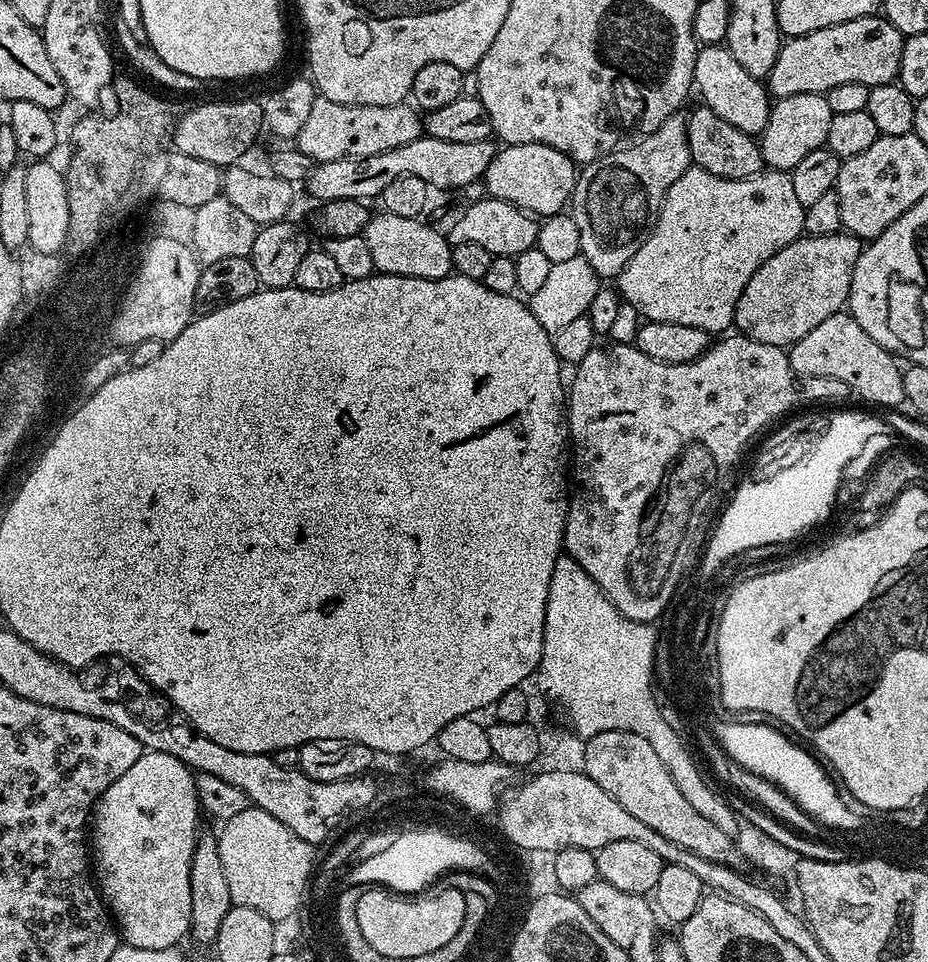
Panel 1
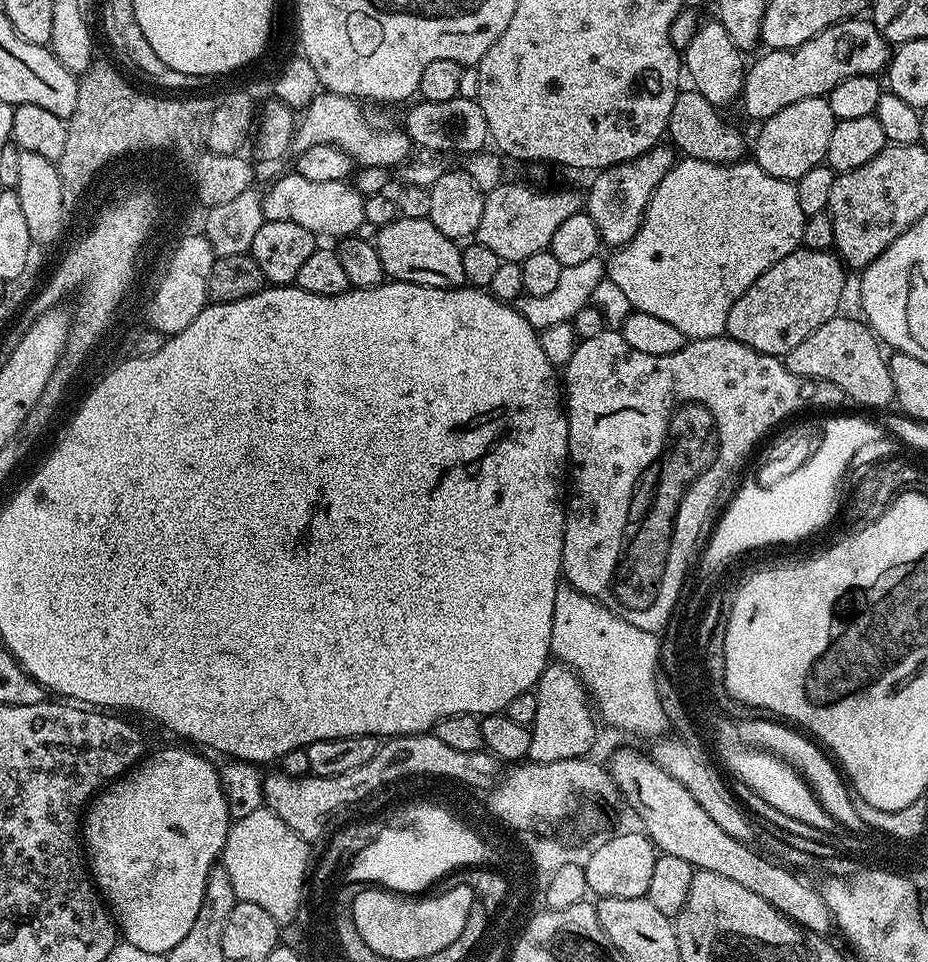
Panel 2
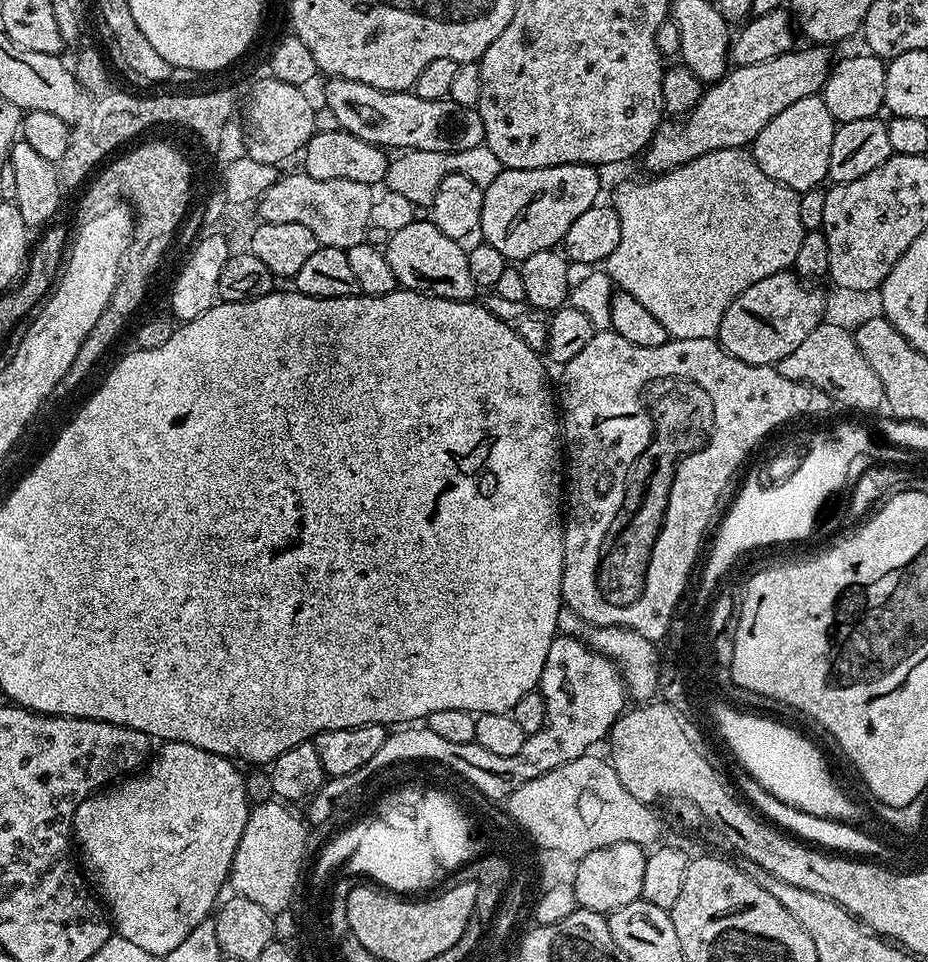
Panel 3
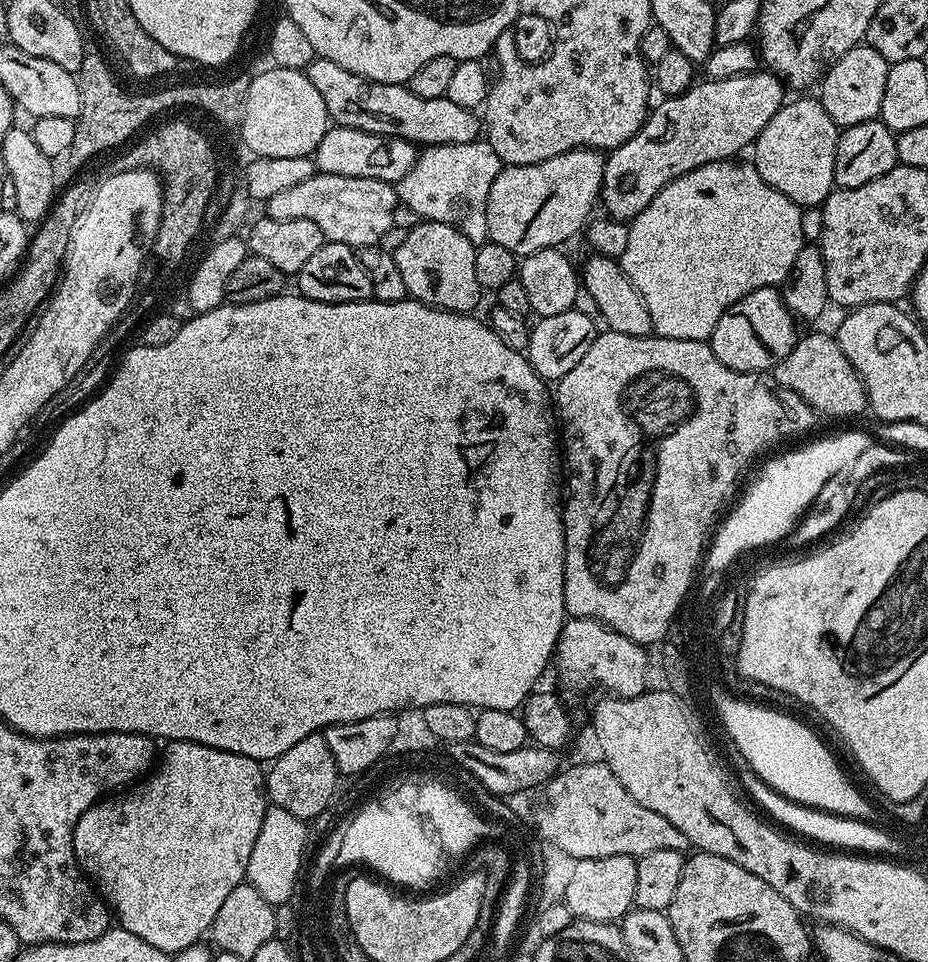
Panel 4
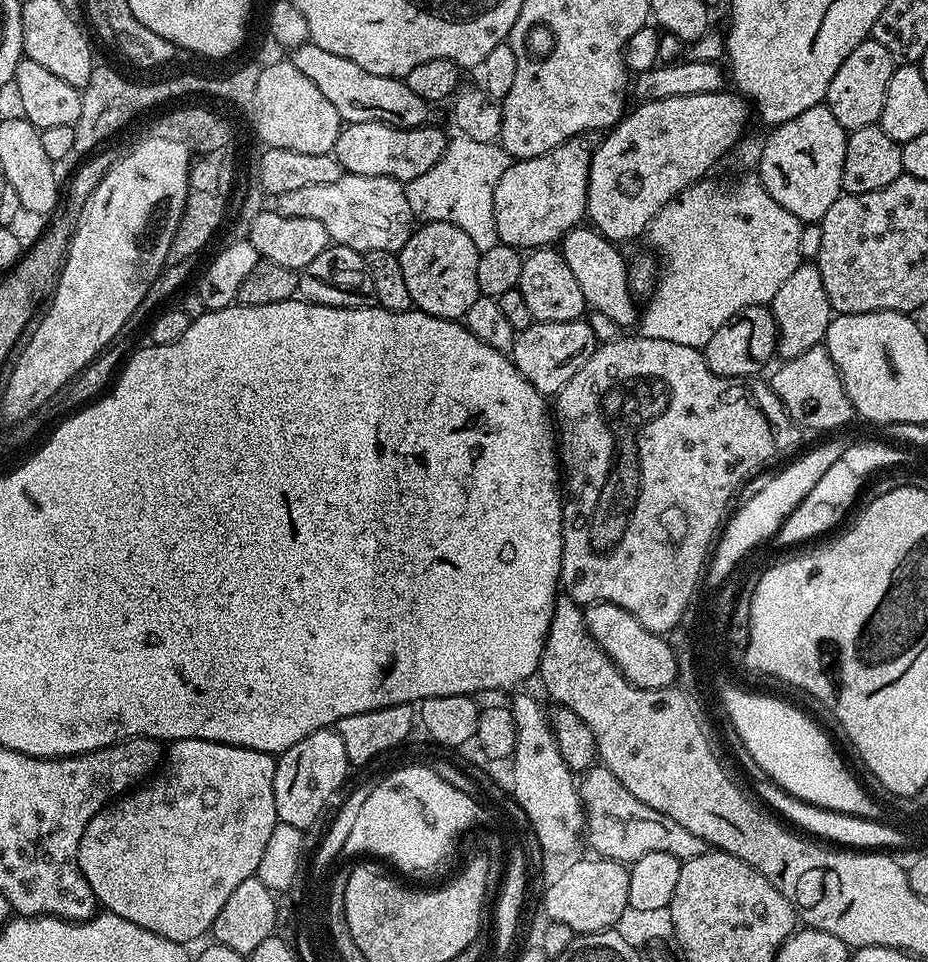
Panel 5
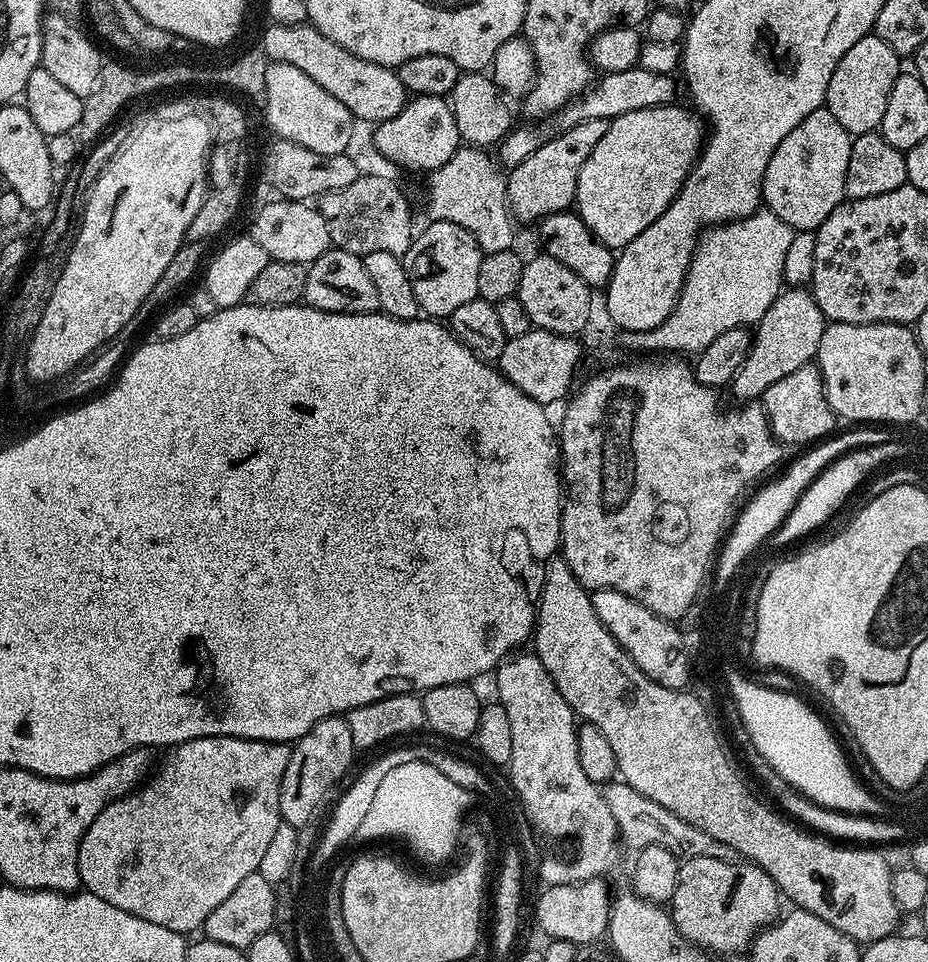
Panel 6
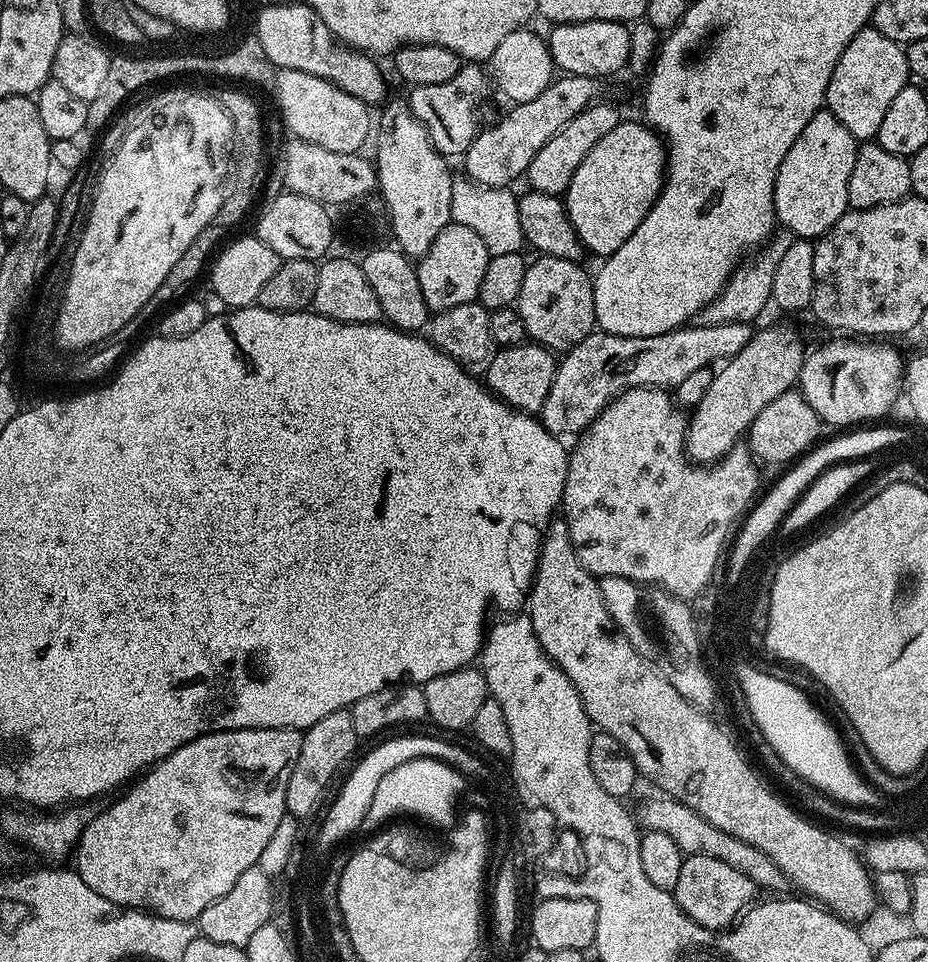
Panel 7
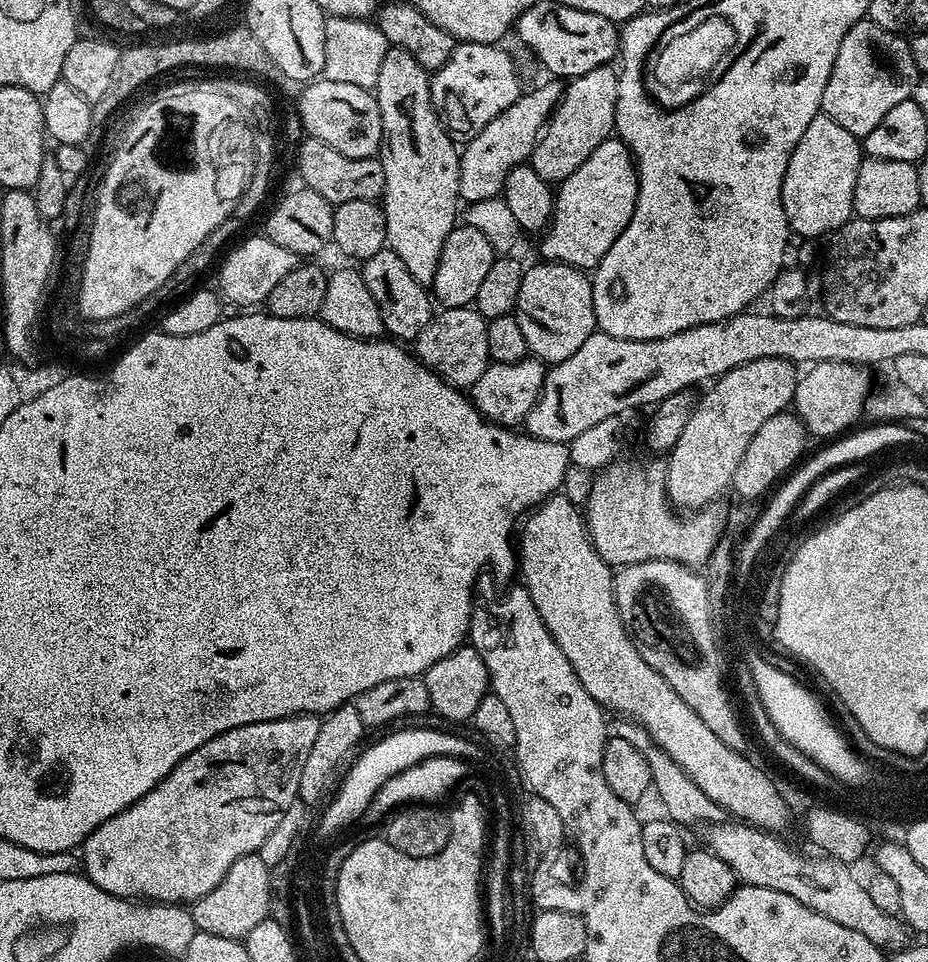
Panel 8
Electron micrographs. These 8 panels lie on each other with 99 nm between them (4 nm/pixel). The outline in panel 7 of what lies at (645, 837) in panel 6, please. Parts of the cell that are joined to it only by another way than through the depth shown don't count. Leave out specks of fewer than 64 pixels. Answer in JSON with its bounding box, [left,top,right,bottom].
[638,798,786,894]

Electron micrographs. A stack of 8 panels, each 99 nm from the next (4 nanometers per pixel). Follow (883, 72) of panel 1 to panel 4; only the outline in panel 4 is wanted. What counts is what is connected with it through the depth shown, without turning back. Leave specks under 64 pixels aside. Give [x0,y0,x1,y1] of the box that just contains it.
[602,70,786,222]

